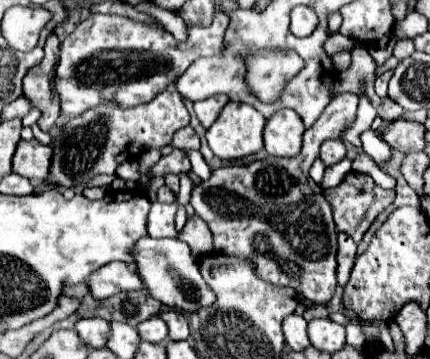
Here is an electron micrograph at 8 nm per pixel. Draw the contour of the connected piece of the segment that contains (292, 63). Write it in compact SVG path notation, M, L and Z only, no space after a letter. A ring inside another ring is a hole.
M260 50L246 58L246 84L260 102L276 102L284 86L304 68L294 50Z

